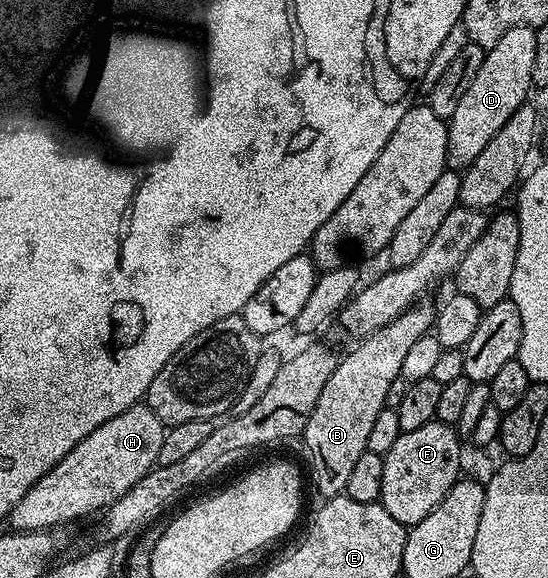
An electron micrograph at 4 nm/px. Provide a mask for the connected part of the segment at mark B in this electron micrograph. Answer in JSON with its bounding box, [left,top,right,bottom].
[303,301,434,499]

